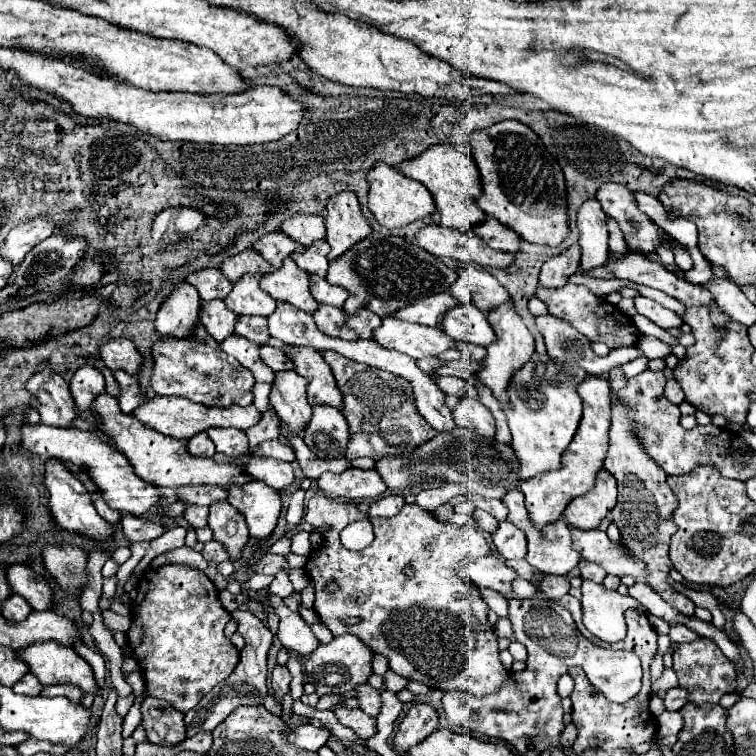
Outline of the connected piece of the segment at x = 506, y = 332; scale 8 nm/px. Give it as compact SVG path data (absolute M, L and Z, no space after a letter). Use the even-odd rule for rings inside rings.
M509 303L501 305L497 311L487 313L487 319L489 319L491 327L493 327L493 331L497 335L497 341L487 347L487 357L483 361L483 369L479 373L479 381L485 387L491 389L493 397L497 397L499 401L507 403L507 383L509 383L511 375L515 375L515 371L519 371L529 361L529 357L535 351L535 341L533 341L533 335L529 333L529 329L525 327L523 319L515 311L515 307L509 305Z

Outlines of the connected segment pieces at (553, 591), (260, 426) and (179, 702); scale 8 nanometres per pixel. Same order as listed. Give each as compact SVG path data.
M541 575L541 595L547 599L561 599L569 593L569 581L563 575Z
M271 407L271 411L265 411L261 421L255 425L255 427L249 427L247 431L247 437L249 437L249 447L253 449L259 441L265 441L265 439L278 438L280 434L280 419L275 413L275 409Z
M181 563L147 569L133 613L127 645L139 661L145 687L149 695L169 701L181 713L193 709L239 663L239 649L223 633L231 615L221 607L211 579L199 569Z

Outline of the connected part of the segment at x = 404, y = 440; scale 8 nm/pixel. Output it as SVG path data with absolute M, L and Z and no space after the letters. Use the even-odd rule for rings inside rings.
M325 351L323 359L333 369L337 387L343 393L343 415L351 429L351 441L345 455L349 461L357 457L383 459L387 455L403 455L403 451L413 451L413 447L419 447L437 435L437 431L419 415L413 387L407 379L377 367L355 363L335 351Z

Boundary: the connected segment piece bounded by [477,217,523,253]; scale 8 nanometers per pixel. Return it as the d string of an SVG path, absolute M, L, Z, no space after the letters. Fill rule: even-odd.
M489 217L481 231L477 231L479 237L483 239L483 243L487 243L491 249L497 249L497 251L505 251L505 253L517 253L519 247L521 247L521 237L511 231L509 227L505 227L503 223L499 223L497 219Z

